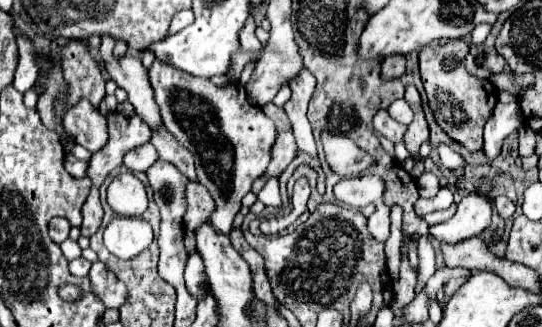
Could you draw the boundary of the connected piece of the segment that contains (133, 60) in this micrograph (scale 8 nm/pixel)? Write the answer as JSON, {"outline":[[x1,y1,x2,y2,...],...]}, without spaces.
{"outline":[[108,35,101,37,101,46,99,46,99,54,107,74,115,80,115,84,119,88,123,88,129,94,129,102,135,106,137,114,151,126,159,126,161,124,161,116,159,116,159,106,153,98,153,90,151,90,151,82,149,82,149,74,143,68,139,56,135,54,125,54,125,56,115,56,113,49,115,40]]}

